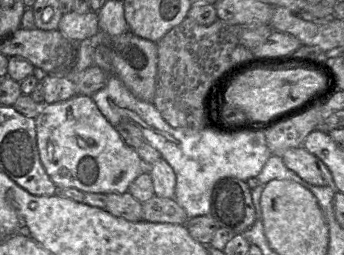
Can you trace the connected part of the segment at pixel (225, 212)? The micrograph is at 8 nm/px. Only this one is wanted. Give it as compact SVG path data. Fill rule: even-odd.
M221 179L212 191L210 215L220 228L234 235L251 228L256 221L256 211L246 181Z

